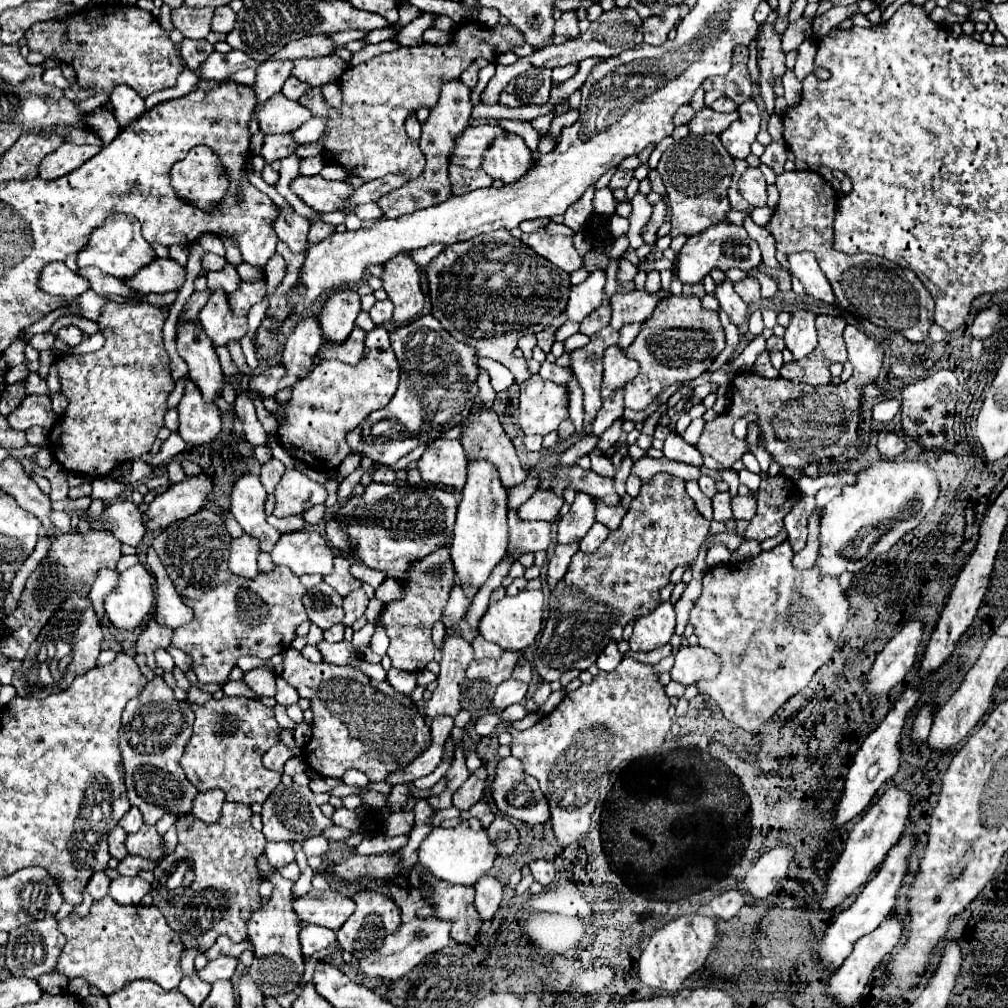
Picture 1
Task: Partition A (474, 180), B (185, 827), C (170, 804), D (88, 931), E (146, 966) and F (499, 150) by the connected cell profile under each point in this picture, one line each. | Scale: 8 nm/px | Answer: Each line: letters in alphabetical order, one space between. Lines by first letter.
A
B
C
D E
F

